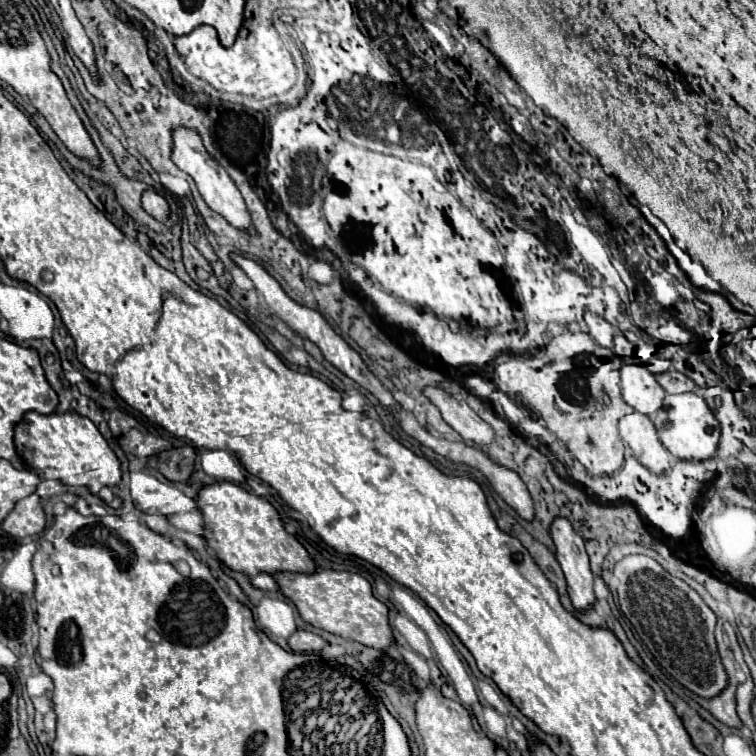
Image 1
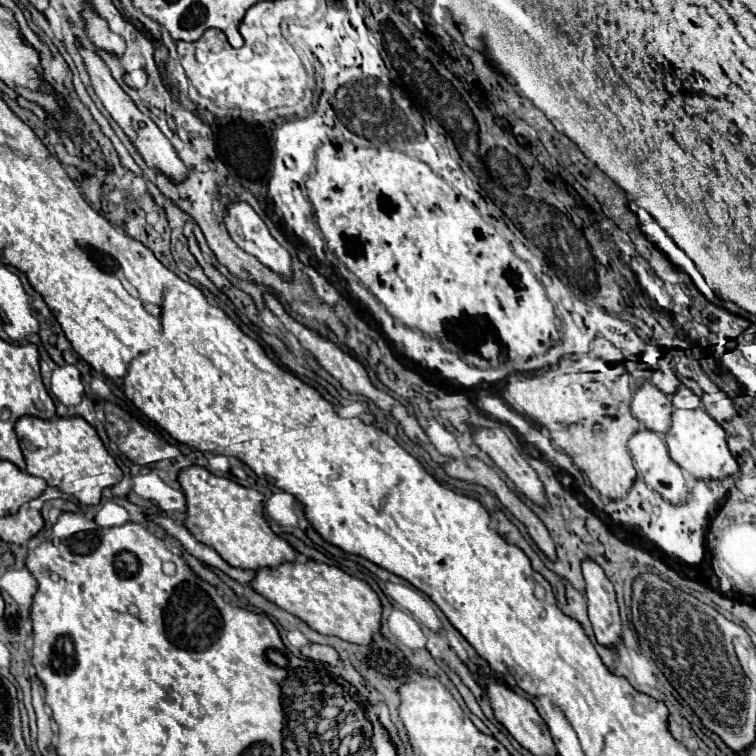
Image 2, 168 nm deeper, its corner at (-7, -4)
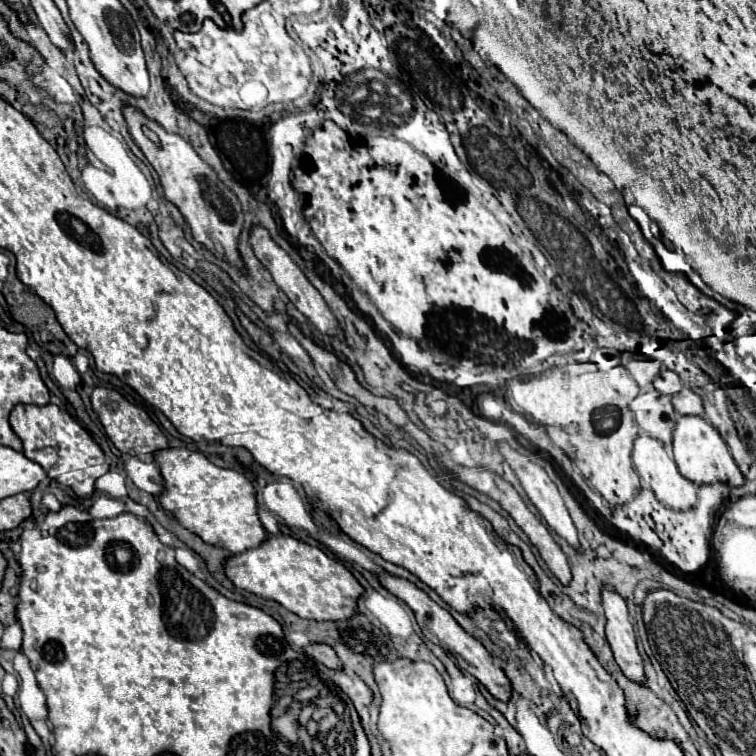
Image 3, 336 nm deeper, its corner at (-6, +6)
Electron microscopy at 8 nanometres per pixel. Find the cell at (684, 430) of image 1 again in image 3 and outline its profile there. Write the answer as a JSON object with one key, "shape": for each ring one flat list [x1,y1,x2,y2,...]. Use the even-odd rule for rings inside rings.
{"shape":[[682,416,674,430,674,460,684,478,694,482,696,486,712,484,712,482,724,482,728,486,742,486,744,476,740,474,738,466,734,464,724,440,720,434,712,428,712,424,702,416]]}

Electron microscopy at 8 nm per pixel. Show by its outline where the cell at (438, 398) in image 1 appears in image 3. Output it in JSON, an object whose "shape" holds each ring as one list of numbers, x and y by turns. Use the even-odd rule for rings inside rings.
{"shape":[[500,442,500,452,502,452,502,456,506,458,506,462,512,466,512,470,516,472,516,476,520,478,522,488,526,490,526,494,528,494,528,498,530,498,530,502,538,508,538,512,540,512,540,514,542,514,542,518,548,522,548,526,550,526,550,528,554,528,554,532,556,532,560,538,564,538,564,540,566,540,566,542,568,542,574,550,582,552,580,542,578,542,578,532,576,532,576,526,574,526,574,522,572,522,572,518,570,518,570,514,568,514,568,510,566,510,566,506,564,506,564,500,562,500,560,492,558,492,556,484,548,478,548,474,544,472,544,468,540,468,538,464,534,464,532,460,528,460,524,454,520,454,520,452,512,450,506,442]]}

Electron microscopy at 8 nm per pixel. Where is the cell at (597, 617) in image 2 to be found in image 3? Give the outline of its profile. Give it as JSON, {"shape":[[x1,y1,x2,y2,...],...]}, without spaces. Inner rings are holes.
{"shape":[[602,590,602,608,606,616,606,636,612,646,616,664,628,680,640,686,648,686,644,662,636,646,634,628,624,598,618,596,614,590]]}

